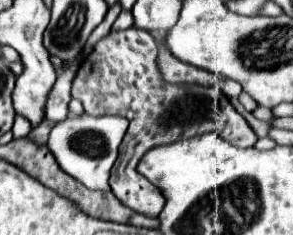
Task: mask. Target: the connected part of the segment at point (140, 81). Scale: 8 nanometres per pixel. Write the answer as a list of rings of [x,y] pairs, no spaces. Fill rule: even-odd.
[[[126,29],[112,31],[96,43],[94,51],[82,61],[74,85],[72,97],[80,99],[84,111],[90,115],[122,115],[130,121],[128,131],[119,147],[119,155],[110,175],[112,193],[130,209],[158,217],[164,207],[164,197],[158,187],[136,171],[138,161],[146,151],[156,145],[186,139],[188,135],[200,135],[216,131],[234,147],[254,147],[258,135],[246,123],[246,119],[230,105],[228,97],[216,87],[202,85],[176,85],[166,83],[162,71],[142,71],[142,31]]]

